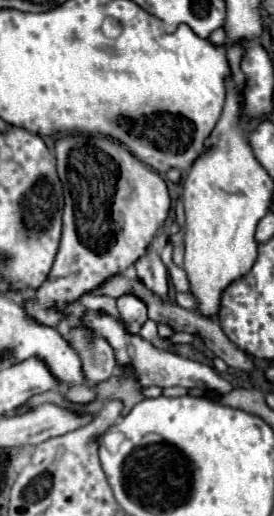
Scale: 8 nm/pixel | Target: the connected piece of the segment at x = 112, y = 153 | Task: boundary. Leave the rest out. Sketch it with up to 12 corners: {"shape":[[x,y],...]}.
{"shape":[[101,135],[55,141],[63,235],[29,317],[123,273],[169,213],[165,181]]}

